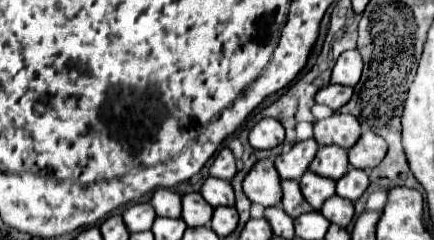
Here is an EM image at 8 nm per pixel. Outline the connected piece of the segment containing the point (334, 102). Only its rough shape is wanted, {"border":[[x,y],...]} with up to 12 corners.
{"border":[[351,86],[321,88],[315,100],[335,112],[353,96]]}

